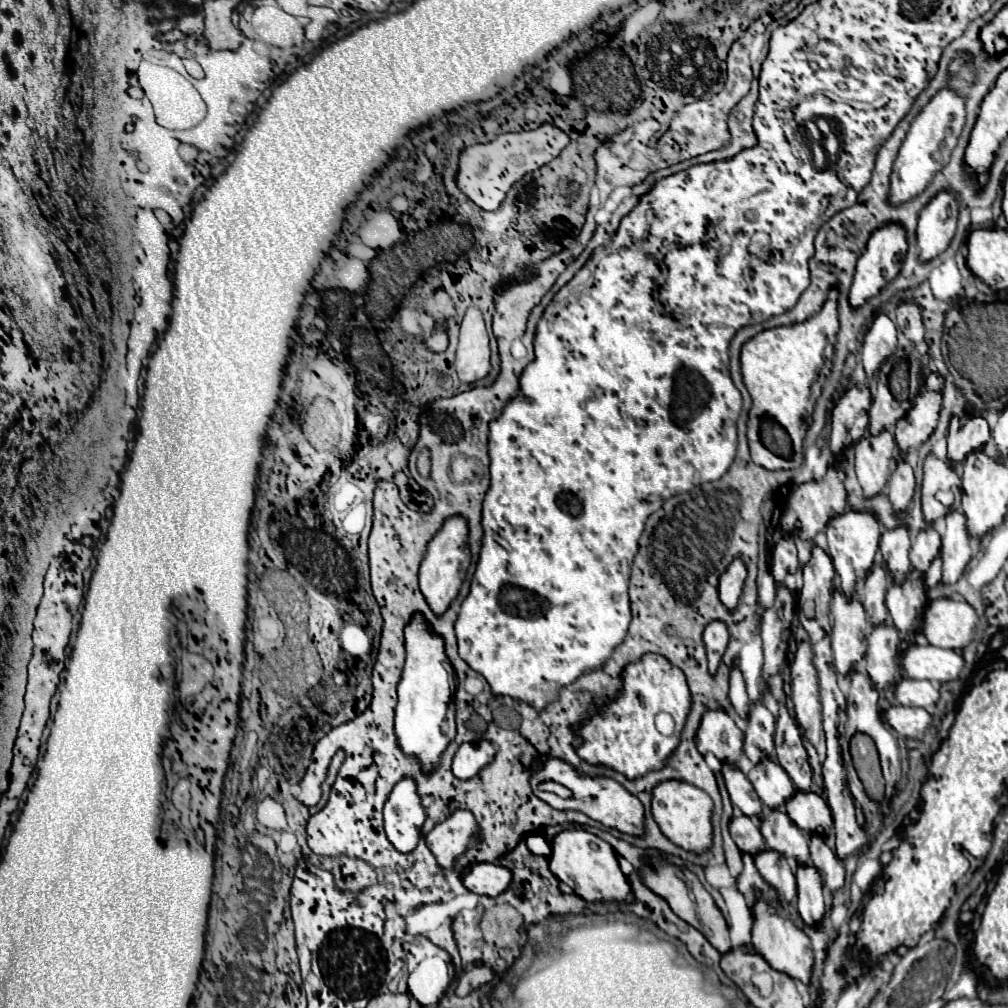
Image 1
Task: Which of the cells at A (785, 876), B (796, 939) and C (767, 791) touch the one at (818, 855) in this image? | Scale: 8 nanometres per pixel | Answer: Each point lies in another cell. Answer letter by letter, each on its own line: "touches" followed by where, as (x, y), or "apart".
A: apart
B: apart
C: apart

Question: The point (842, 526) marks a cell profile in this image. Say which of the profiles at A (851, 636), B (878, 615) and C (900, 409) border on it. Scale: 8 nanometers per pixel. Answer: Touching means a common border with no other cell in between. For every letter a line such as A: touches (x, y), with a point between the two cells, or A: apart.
A: touches (843, 593)
B: touches (866, 575)
C: apart

